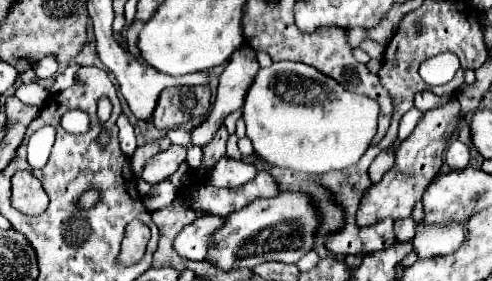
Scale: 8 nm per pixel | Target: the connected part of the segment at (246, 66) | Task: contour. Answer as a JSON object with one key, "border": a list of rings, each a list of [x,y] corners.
{"border":[[[242,44],[238,52],[234,52],[220,76],[218,84],[218,94],[214,100],[214,108],[208,114],[206,122],[194,128],[192,142],[198,146],[204,146],[206,142],[212,140],[214,132],[220,128],[222,120],[232,114],[234,110],[240,110],[246,98],[246,92],[250,84],[254,82],[254,76],[258,74],[258,60],[256,60],[256,50],[250,48],[248,44]]]}

